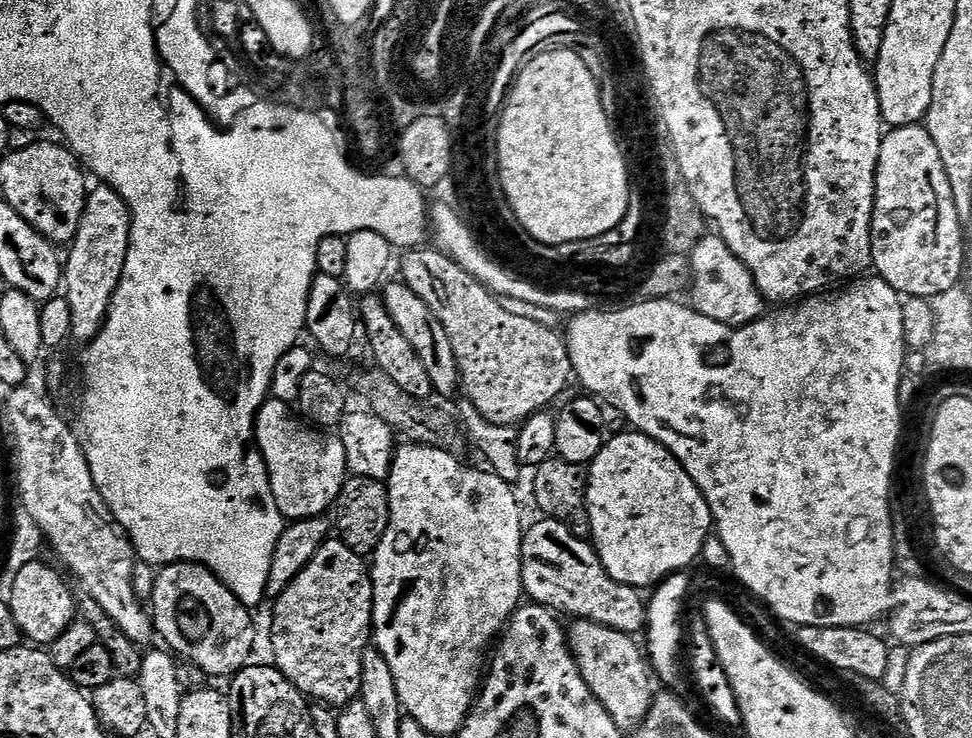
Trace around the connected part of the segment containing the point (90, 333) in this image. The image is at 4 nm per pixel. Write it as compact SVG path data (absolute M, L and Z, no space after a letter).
M96 186L87 193L84 201L84 213L82 222L78 226L78 234L72 239L72 243L66 252L66 259L62 264L62 296L68 300L72 323L71 339L77 340L80 346L91 344L92 339L100 333L105 318L108 317L108 307L112 301L114 290L122 278L122 270L128 253L130 242L130 226L132 216L128 213L128 203L125 202L113 188Z

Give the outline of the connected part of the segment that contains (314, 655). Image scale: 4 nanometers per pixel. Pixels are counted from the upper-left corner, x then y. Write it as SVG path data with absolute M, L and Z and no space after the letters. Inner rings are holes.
M339 538L325 540L324 545L318 550L318 554L314 554L314 558L310 558L306 570L302 570L302 574L298 574L298 578L294 578L294 582L290 582L290 586L286 586L282 595L275 597L274 604L276 604L276 609L272 612L272 656L276 659L273 660L275 668L309 701L319 702L321 705L331 706L336 710L353 703L361 695L363 652L370 646L370 641L374 636L372 631L372 577L365 557L361 553L347 548Z

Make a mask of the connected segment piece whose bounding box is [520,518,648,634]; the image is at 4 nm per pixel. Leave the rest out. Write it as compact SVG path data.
M540 518L537 524L527 525L522 550L520 551L522 562L522 582L524 583L523 595L533 604L540 604L544 608L550 608L557 614L565 612L568 618L578 620L593 620L607 628L613 628L619 632L629 634L643 633L648 622L648 609L646 600L637 589L614 582L610 574L602 566L595 547L588 540L580 540L562 522Z

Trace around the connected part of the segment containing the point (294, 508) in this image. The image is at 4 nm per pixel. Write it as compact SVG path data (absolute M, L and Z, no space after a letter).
M265 400L256 415L254 441L268 468L274 502L278 502L278 510L288 522L325 515L335 505L350 475L346 450L339 435L317 430L305 423L293 409L292 412L280 400Z

